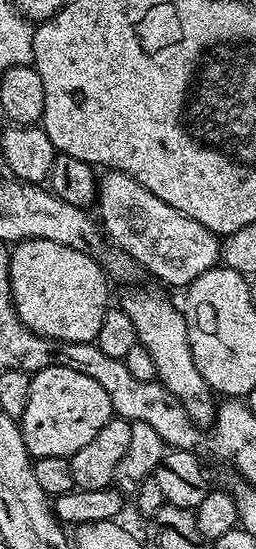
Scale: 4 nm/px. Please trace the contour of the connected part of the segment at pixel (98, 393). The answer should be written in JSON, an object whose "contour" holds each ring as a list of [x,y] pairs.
{"contour":[[[51,366],[32,375],[30,400],[26,400],[26,412],[18,421],[22,440],[33,459],[46,456],[71,459],[78,448],[94,440],[98,428],[112,417],[110,396],[106,396],[106,388],[98,380],[74,372],[74,368]]]}

